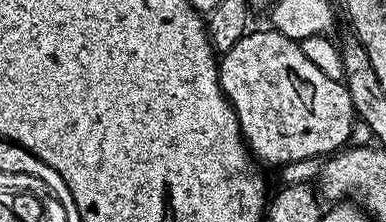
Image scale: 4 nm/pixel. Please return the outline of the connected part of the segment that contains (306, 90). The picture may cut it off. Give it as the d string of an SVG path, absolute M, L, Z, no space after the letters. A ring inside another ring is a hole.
M265 27L257 33L245 33L228 53L219 58L220 86L236 112L244 142L257 162L265 161L268 165L281 167L294 160L324 159L345 148L351 139L352 126L358 118L348 86L343 80L336 78L335 81L330 74L323 73L300 49L303 48L286 35Z

